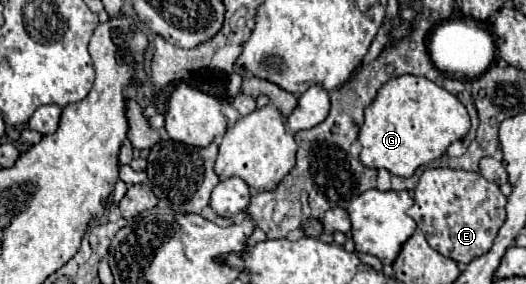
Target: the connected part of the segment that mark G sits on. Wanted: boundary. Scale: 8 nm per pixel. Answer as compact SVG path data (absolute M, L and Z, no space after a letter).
M401 75L389 79L365 109L365 123L359 131L361 163L369 169L387 169L391 175L411 177L421 165L441 155L453 141L469 133L471 119L465 105L447 89L425 77Z

